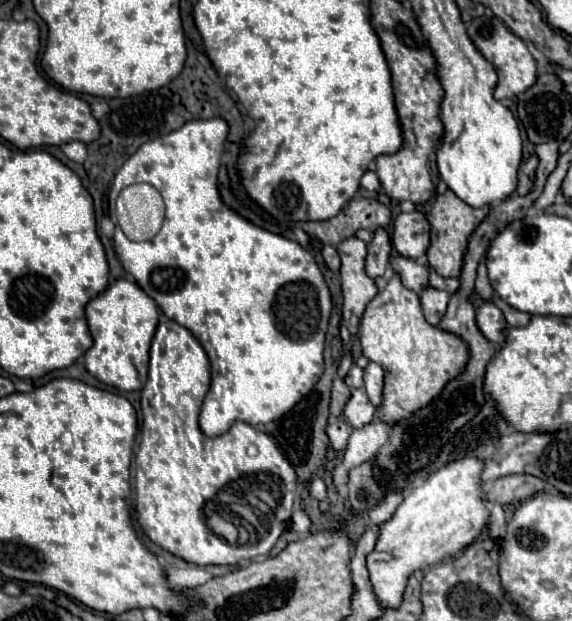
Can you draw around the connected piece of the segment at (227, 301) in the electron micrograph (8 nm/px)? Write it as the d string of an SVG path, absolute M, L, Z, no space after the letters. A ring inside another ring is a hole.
M222 117L188 121L172 133L144 143L114 177L114 183L120 187L150 183L164 197L166 219L152 241L136 243L130 241L122 229L116 229L114 245L124 271L158 303L166 317L190 329L210 357L212 385L200 411L200 429L208 437L226 433L234 421L248 425L276 421L312 391L324 373L322 353L332 311L328 285L308 249L250 223L222 203L218 169L226 137L228 123Z

